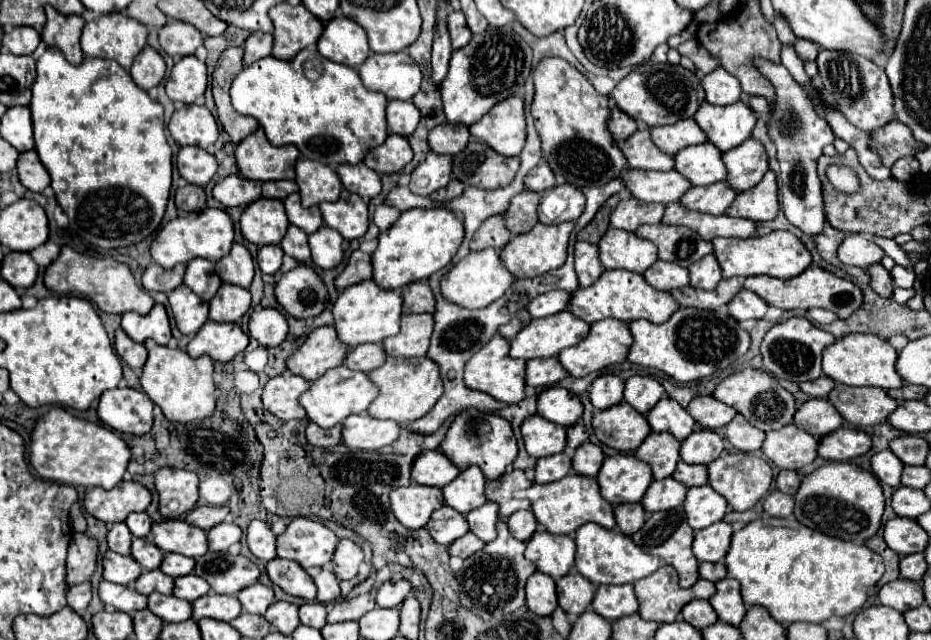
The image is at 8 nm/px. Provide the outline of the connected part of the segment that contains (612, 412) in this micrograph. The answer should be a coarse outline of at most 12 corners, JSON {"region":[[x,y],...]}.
{"region":[[628,402],[594,414],[594,434],[634,452],[650,434]]}

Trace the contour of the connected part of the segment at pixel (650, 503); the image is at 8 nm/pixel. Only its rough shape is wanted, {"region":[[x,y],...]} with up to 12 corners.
{"region":[[654,480],[642,498],[646,512],[678,508],[688,488]]}

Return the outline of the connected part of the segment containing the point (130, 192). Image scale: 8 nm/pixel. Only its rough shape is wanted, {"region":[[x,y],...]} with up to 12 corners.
{"region":[[46,48],[36,152],[70,230],[158,230],[164,108],[118,62]]}

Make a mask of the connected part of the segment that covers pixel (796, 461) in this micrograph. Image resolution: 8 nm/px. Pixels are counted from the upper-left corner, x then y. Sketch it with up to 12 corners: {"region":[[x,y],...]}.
{"region":[[788,424],[766,432],[762,450],[778,468],[798,470],[816,458],[818,442]]}

